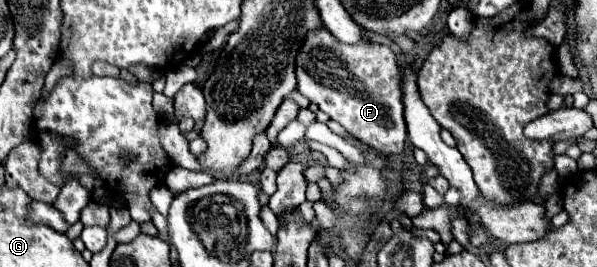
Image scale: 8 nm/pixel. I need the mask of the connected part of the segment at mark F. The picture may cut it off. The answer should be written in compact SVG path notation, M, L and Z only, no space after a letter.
M326 27L310 31L296 57L298 91L338 121L348 133L376 147L380 153L396 155L406 147L406 121L402 119L402 91L396 55L390 47L364 39L356 47L338 43Z

